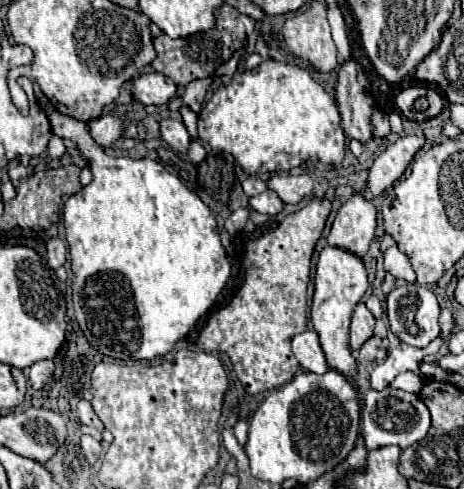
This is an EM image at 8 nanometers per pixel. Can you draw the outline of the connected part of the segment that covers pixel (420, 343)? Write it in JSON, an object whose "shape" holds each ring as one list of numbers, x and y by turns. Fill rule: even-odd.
{"shape":[[417,283,397,285,387,295,387,317,391,331,403,341,413,347,427,347,439,335,439,303,431,289,421,287]]}

